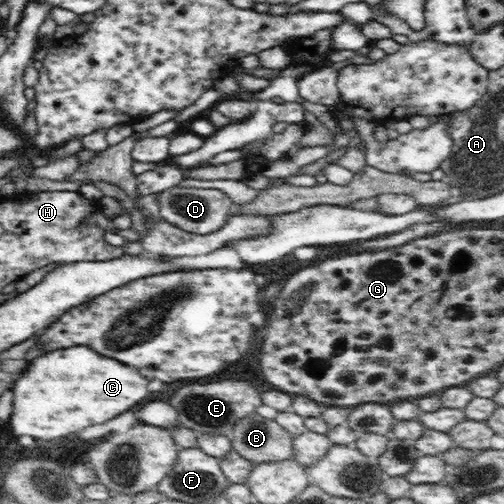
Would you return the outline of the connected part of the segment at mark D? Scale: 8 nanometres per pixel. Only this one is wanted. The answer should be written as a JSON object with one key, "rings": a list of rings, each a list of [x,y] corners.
{"rings":[[[172,187],[159,193],[160,216],[184,232],[207,235],[220,230],[230,217],[233,200],[221,190]]]}

